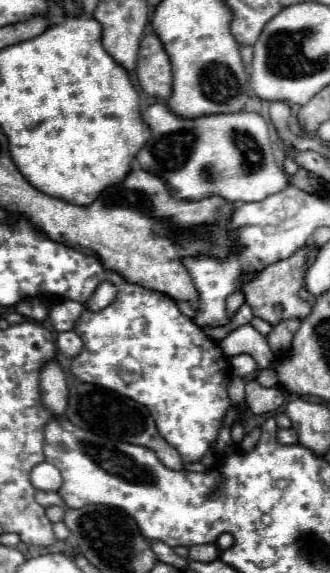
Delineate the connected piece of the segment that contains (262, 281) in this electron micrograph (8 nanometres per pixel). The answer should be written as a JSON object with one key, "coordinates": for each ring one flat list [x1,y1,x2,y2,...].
{"coordinates":[[299,248,299,252,295,252,287,260,279,260,271,266,263,268,259,274,255,274,255,278,251,278,243,284,245,302,251,306,251,310,257,318,261,318,261,320,269,322,271,326,275,326,281,320,289,320,289,318,305,320,309,316,313,302,303,300,299,296,299,290,303,286,303,276,305,276,305,260,307,260,307,250]]}

